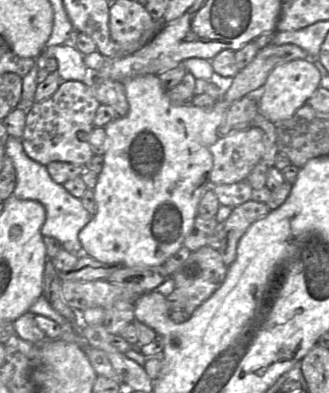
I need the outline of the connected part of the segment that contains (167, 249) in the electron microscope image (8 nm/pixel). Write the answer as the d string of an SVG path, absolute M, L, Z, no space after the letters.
M269 44L262 49L259 49L254 59L245 68L239 70L239 72L233 77L233 81L226 93L215 102L212 108L175 105L167 96L166 89L164 89L161 85L158 75L155 74L136 76L125 80L123 84L125 86L126 97L129 103L129 111L126 116L116 117L103 127L108 139L108 149L103 155L103 168L98 174L97 184L93 189L95 199L95 214L92 220L87 225L85 225L78 234L80 244L85 250L87 256L101 263L122 267L150 267L164 264L168 257L176 253L183 246L184 239L190 233L193 227L194 219L197 215L199 201L206 190L212 186L209 180L210 172L213 167L213 157L210 152L210 146L213 145L218 139L218 127L222 123L228 108L234 102L247 94L258 94L274 67L295 59L306 58L308 58L308 53L295 44Z

